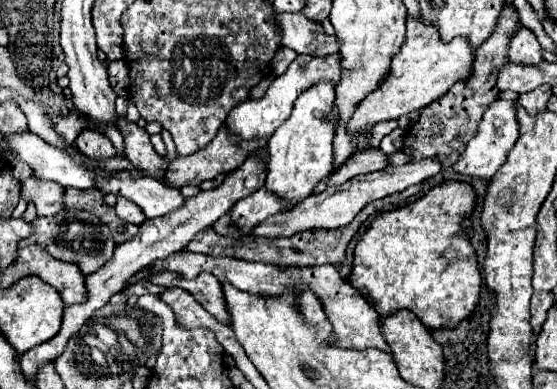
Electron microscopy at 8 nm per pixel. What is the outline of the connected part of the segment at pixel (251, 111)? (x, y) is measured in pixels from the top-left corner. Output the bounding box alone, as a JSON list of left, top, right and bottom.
[225,54,341,140]

